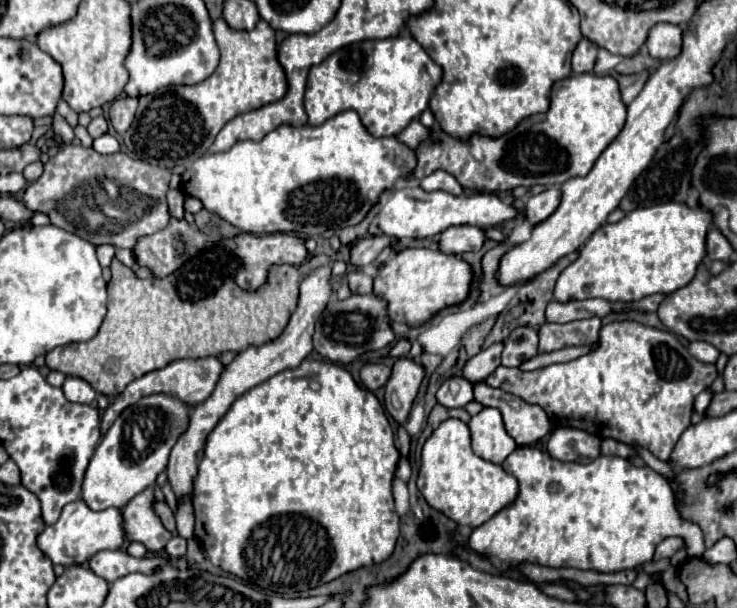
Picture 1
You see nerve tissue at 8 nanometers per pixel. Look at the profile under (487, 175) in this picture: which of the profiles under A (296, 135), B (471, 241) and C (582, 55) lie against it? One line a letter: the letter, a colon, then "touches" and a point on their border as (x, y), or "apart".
A: touches (414, 166)
B: apart
C: touches (582, 73)

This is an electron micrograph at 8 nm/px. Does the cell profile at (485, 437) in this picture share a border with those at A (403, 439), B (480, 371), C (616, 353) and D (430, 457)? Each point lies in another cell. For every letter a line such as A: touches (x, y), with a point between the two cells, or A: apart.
A: apart
B: apart
C: apart
D: touches (475, 453)

